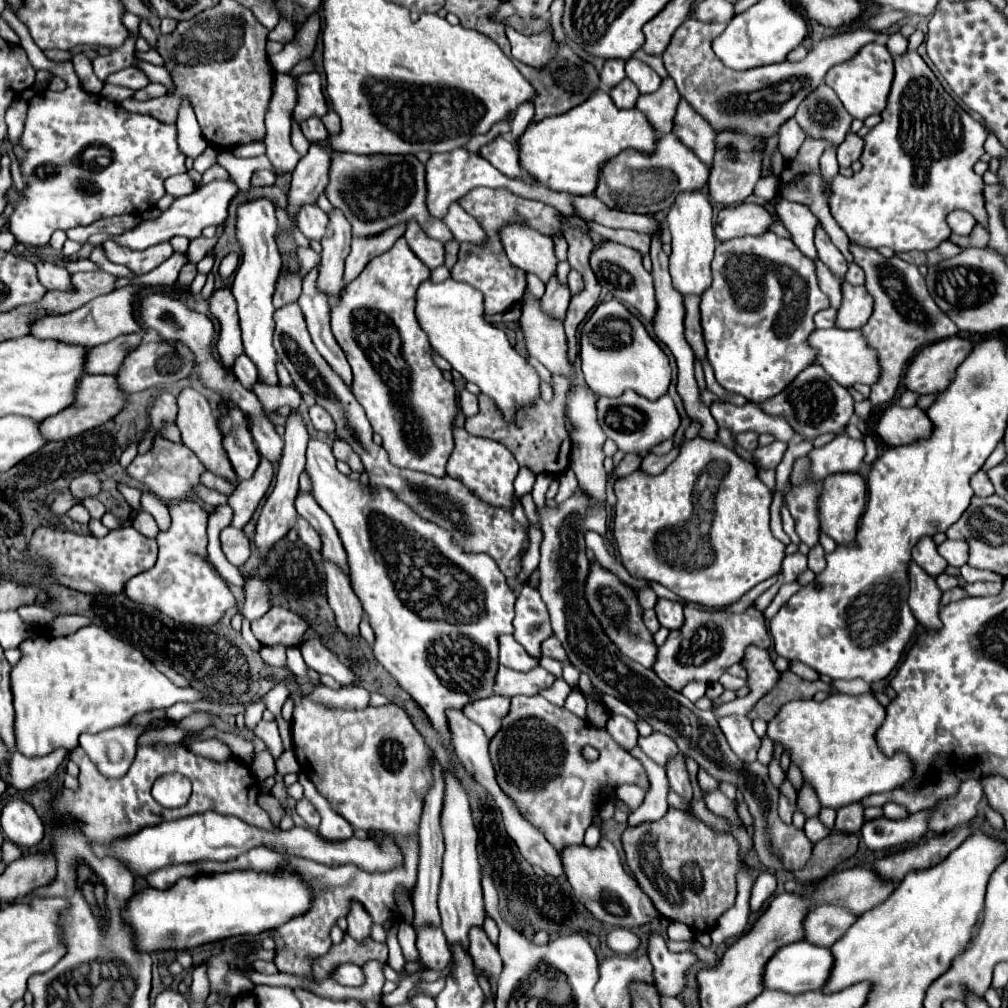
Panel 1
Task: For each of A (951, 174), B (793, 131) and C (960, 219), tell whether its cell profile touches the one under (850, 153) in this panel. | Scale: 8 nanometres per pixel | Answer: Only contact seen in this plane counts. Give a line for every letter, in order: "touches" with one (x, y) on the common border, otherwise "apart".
A: touches (863, 148)
B: apart
C: apart

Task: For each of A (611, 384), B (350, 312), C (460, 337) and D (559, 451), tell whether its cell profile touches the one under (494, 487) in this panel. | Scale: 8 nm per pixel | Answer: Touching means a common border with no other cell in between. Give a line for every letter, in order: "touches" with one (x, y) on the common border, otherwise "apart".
A: apart
B: touches (452, 452)
C: apart
D: touches (497, 442)

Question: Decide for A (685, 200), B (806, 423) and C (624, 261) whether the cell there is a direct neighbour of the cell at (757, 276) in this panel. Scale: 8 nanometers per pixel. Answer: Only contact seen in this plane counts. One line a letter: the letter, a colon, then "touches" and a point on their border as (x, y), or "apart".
A: touches (711, 269)
B: touches (787, 385)
C: apart

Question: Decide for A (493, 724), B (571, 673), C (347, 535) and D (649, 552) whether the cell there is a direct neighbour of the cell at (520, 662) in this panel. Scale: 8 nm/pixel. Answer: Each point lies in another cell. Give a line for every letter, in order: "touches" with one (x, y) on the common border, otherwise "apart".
A: apart
B: apart
C: touches (498, 645)
D: apart

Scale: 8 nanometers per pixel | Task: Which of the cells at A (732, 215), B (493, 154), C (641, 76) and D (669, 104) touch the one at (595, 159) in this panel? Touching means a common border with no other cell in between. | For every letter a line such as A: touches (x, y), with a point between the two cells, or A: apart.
A: apart
B: touches (518, 162)
C: apart
D: touches (648, 119)

